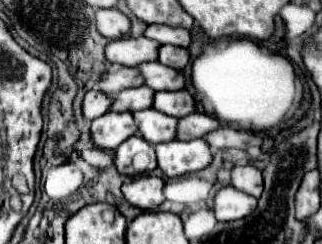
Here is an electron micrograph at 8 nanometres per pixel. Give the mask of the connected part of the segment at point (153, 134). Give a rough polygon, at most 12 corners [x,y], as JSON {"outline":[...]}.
{"outline":[[156,109],[134,111],[138,135],[148,143],[172,141],[178,119]]}

